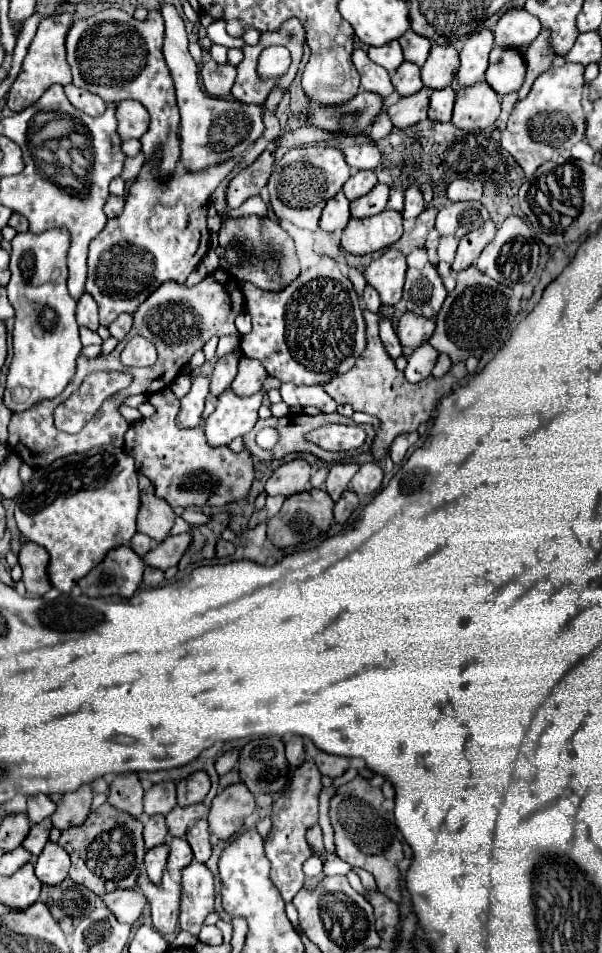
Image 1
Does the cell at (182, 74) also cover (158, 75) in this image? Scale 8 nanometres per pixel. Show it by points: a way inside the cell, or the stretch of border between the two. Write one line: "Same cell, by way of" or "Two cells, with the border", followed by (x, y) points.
Two cells, with the border (160, 12), (164, 20), (164, 44), (162, 47), (162, 51), (175, 87), (177, 106), (180, 112), (180, 154)

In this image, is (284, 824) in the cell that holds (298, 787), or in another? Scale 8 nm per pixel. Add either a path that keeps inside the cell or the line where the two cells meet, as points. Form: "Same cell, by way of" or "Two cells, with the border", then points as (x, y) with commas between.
Same cell, by way of (297, 807)

